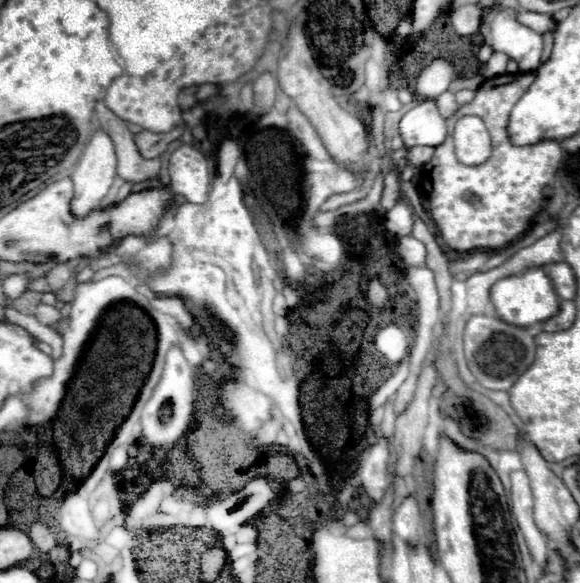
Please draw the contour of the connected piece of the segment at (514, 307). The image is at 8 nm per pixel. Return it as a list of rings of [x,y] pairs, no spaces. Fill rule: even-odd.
[[[529,268],[517,276],[507,276],[497,280],[489,290],[495,312],[501,320],[513,326],[533,326],[537,322],[545,322],[559,310],[559,296],[553,292],[553,284],[543,268]]]

